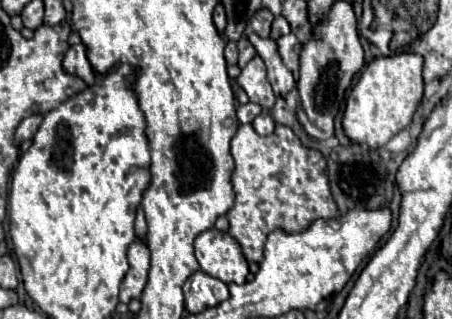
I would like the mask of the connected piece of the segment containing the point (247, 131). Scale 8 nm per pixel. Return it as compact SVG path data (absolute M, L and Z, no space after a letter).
M240 124L236 136L232 138L232 156L236 162L236 170L232 174L236 200L232 210L226 212L226 218L230 222L230 234L240 242L248 262L262 262L264 242L272 230L280 228L280 230L288 230L288 234L300 232L304 230L304 226L316 222L316 218L328 220L338 216L338 208L328 186L326 158L318 150L304 148L298 136L288 126L278 124L270 136L258 136L252 124Z

